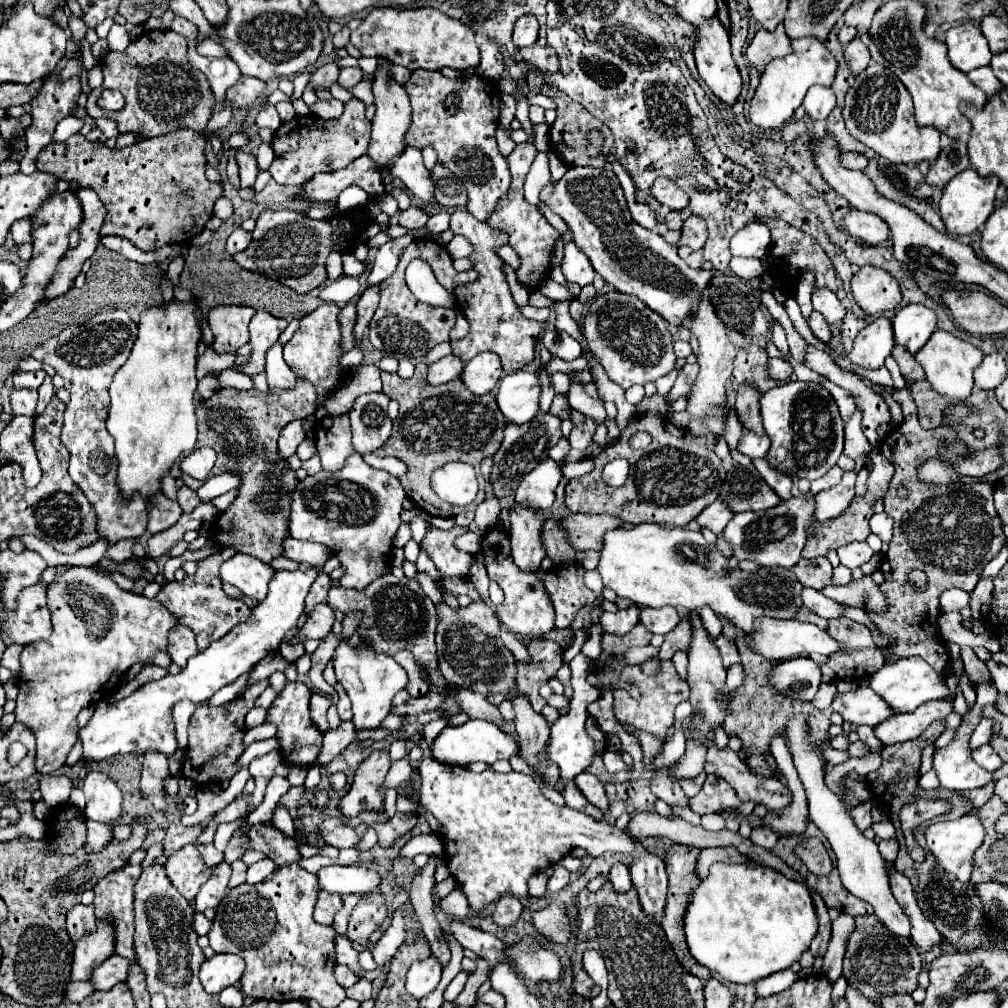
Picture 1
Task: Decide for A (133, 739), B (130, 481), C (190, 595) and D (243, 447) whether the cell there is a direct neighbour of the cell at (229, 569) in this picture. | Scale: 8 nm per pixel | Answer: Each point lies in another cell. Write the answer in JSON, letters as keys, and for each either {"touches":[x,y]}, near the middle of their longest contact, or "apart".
{"A":{"touches":[268,588]},"B":"apart","C":{"touches":[221,565]},"D":{"touches":[253,556]}}

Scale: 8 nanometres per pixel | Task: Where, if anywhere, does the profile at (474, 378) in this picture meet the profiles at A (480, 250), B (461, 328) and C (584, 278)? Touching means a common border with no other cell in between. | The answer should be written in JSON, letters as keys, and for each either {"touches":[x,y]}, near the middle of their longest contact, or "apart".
{"A":{"touches":[487,351]},"B":"apart","C":"apart"}

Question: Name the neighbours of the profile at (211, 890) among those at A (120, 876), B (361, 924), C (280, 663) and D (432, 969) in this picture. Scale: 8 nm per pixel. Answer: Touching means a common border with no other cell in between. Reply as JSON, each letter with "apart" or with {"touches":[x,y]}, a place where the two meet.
{"A":"apart","B":"apart","C":"apart","D":"apart"}

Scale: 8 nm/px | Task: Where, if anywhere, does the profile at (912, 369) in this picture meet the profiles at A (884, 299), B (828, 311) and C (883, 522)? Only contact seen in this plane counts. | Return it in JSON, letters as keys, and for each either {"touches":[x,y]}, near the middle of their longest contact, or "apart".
{"A":"apart","B":"apart","C":"apart"}

